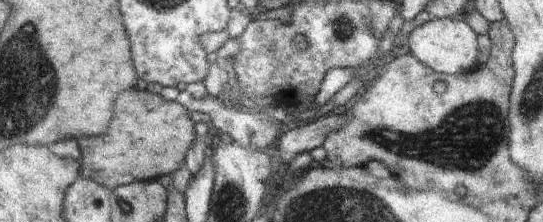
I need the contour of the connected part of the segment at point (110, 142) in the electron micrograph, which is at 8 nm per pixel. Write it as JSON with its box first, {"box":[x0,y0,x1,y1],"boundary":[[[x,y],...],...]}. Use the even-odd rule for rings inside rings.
{"box":[78,88,197,190],"boundary":[[[136,88],[124,90],[124,94],[116,98],[116,122],[112,120],[112,130],[104,134],[100,150],[94,158],[86,158],[86,138],[78,138],[84,166],[80,175],[110,190],[135,181],[158,180],[184,166],[188,150],[197,140],[195,123],[186,107],[158,94],[140,92]],[[118,130],[128,130],[128,134],[118,134]]]}

